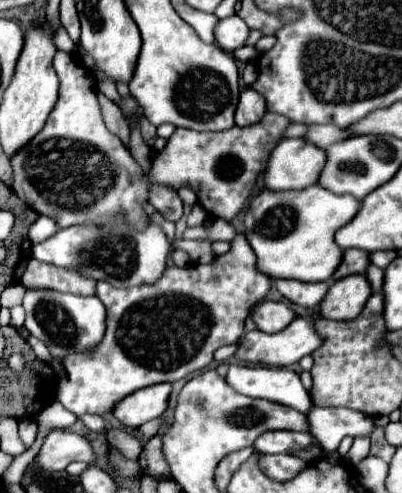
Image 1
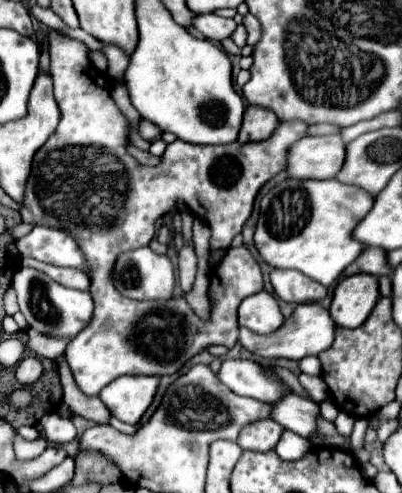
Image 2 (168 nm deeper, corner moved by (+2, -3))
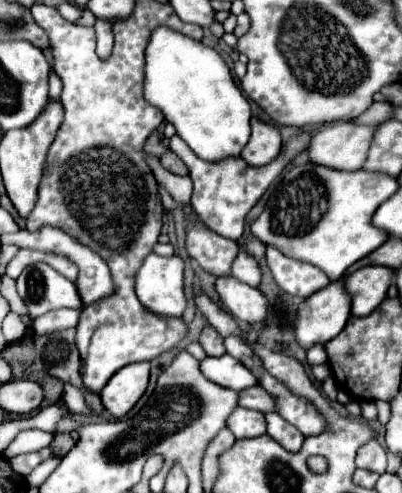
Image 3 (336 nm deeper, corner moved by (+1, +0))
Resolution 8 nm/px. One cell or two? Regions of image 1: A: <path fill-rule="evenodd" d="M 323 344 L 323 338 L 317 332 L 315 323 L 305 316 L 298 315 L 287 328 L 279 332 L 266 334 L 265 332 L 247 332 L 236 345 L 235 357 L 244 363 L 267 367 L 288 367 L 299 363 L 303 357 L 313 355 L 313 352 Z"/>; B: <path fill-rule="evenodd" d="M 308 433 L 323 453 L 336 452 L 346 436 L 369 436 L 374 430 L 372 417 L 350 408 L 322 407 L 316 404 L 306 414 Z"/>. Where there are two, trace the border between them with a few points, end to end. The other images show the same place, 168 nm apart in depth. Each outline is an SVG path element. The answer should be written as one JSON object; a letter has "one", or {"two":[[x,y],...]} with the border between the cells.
{"A":"one","B":"one"}

